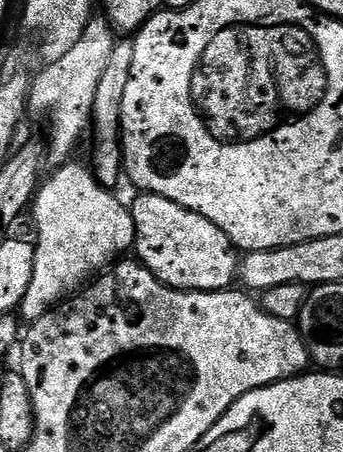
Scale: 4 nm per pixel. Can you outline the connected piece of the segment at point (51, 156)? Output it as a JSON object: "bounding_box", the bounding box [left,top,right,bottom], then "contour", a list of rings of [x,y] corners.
{"bounding_box":[27,19,115,167],"contour":[[[93,19],[79,38],[70,56],[44,66],[41,74],[32,78],[27,94],[27,105],[41,117],[50,121],[47,140],[47,161],[60,167],[70,160],[77,149],[81,136],[86,136],[93,120],[95,91],[99,91],[99,75],[111,60],[115,44],[115,30],[105,19]]]}

